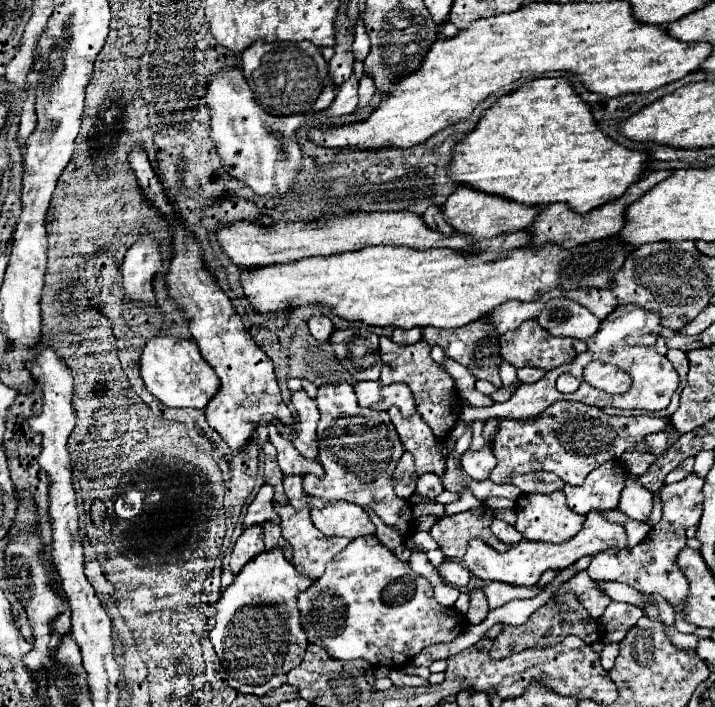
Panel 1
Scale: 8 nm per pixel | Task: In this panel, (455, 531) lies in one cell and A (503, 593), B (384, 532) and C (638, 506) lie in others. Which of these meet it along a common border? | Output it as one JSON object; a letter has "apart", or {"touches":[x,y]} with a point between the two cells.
{"A":"apart","B":"apart","C":"apart"}

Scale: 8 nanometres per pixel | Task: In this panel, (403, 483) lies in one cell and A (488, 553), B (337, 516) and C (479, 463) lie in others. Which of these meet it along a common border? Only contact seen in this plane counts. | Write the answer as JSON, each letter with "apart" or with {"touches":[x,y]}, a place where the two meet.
{"A":"apart","B":"apart","C":"apart"}

